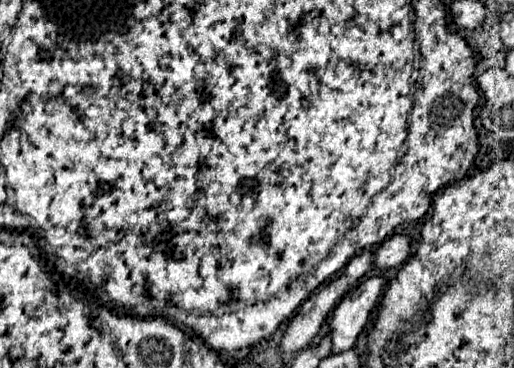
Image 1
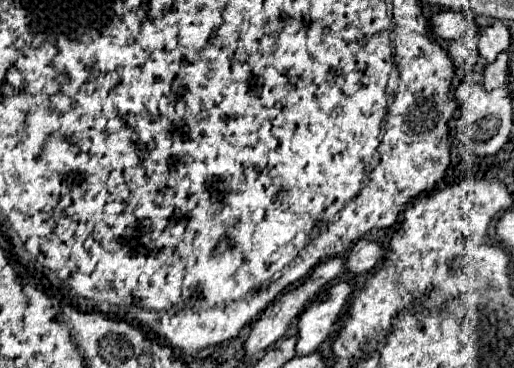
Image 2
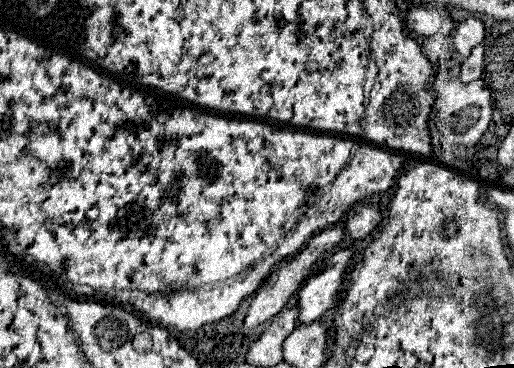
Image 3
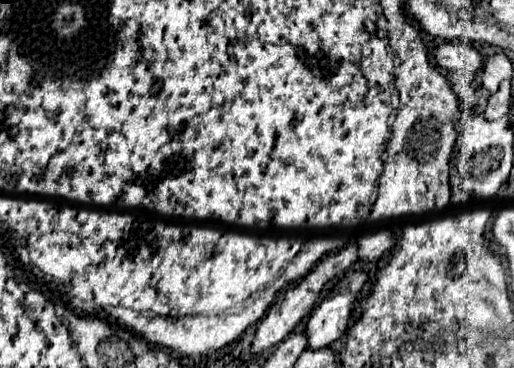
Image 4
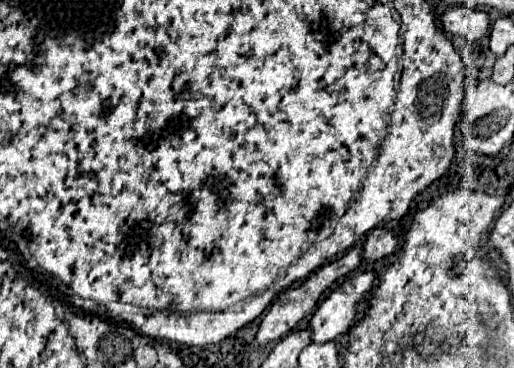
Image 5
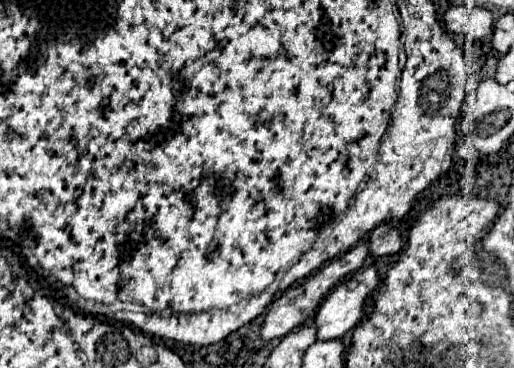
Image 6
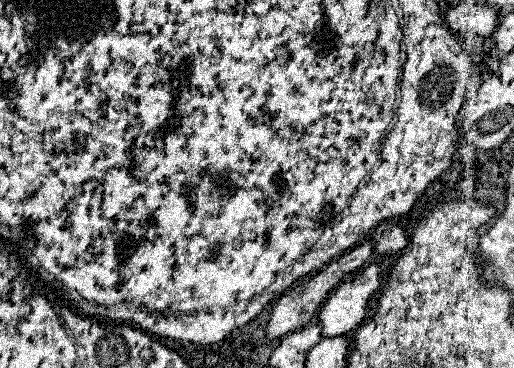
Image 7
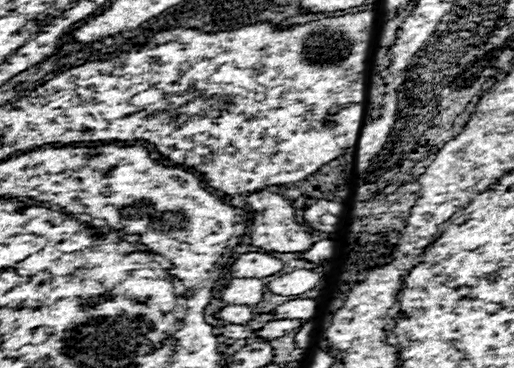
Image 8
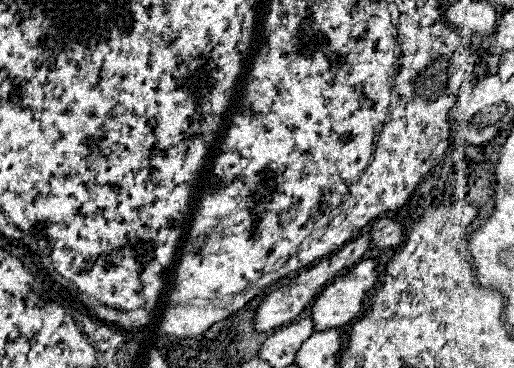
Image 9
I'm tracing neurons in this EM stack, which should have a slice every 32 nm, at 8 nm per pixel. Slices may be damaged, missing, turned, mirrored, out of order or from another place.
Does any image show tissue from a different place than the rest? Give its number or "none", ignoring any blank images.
8

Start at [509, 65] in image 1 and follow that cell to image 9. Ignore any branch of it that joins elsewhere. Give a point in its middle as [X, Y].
[511, 64]

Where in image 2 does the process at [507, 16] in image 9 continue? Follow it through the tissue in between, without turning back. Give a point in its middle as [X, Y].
[496, 39]

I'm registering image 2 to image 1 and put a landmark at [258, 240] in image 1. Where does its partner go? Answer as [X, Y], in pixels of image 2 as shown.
[224, 242]

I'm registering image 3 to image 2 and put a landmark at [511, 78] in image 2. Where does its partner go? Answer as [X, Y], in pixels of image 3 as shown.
[485, 72]

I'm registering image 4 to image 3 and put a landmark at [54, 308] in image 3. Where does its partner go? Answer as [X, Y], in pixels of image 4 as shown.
[60, 322]

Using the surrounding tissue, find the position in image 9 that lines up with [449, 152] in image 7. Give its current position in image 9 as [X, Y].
[440, 149]

